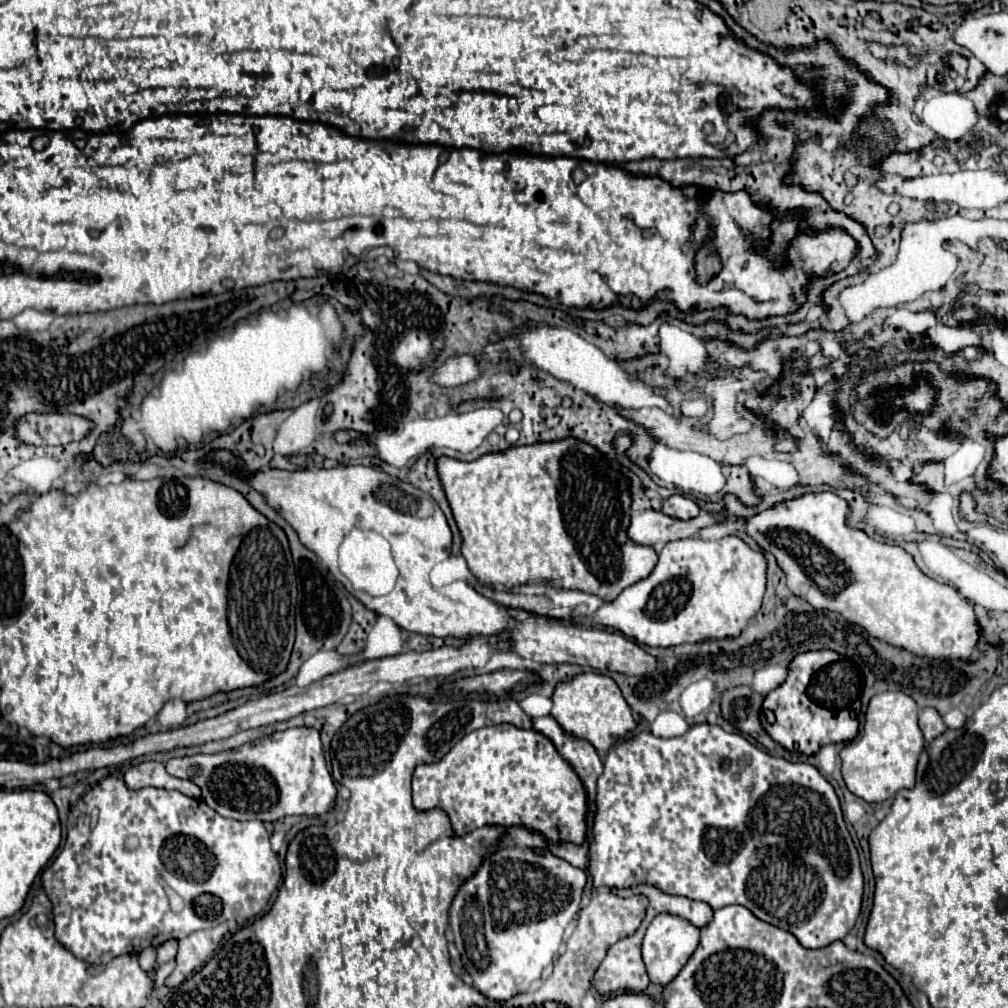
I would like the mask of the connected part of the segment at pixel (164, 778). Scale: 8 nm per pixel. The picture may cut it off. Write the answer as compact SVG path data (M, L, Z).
M142 762L138 766L128 768L124 774L124 782L130 790L154 786L154 788L164 788L164 790L178 790L190 798L200 798L200 788L192 780L170 776L162 762Z

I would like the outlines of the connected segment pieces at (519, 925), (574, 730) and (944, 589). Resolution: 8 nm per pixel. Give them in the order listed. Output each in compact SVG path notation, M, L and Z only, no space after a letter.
M522 826L508 828L498 852L486 858L474 878L460 886L450 906L450 928L454 932L454 944L462 956L462 964L474 980L474 988L478 988L490 1000L508 1000L520 992L526 992L530 984L540 978L542 970L552 964L568 922L580 910L586 872L552 854L538 856L530 852L530 848L536 846L546 846L546 840L538 832L530 832Z
M578 674L572 680L558 682L552 694L552 712L550 716L560 724L566 734L574 738L590 742L600 756L608 752L608 748L634 730L634 718L630 706L622 698L620 688L608 676L600 674Z
M822 492L806 494L786 504L776 504L774 508L740 522L746 522L746 532L760 544L764 552L772 552L776 556L778 566L788 578L788 588L796 596L812 604L816 610L838 612L850 624L862 626L880 642L886 642L900 650L908 650L916 656L926 656L932 660L972 662L982 636L982 628L972 604L962 598L956 588L922 574L912 556L902 548L874 542L862 530L850 530L846 526L846 514L846 500L838 498L832 492Z

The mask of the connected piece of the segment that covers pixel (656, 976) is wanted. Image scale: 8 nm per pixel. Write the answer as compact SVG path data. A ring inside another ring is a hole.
M658 914L652 920L652 930L648 930L642 940L642 960L650 976L650 982L662 984L662 986L668 984L688 962L688 958L698 946L698 940L700 940L700 930L694 928L690 922L672 914Z

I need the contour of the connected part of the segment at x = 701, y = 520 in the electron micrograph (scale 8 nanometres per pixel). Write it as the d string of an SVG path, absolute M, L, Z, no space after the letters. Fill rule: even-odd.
M644 510L644 512L632 512L630 526L628 526L628 536L634 544L640 546L654 546L658 542L668 544L674 540L690 538L698 528L708 526L712 522L722 522L724 518L720 514L708 514L700 512L698 518L694 520L674 520L662 512L656 510Z

